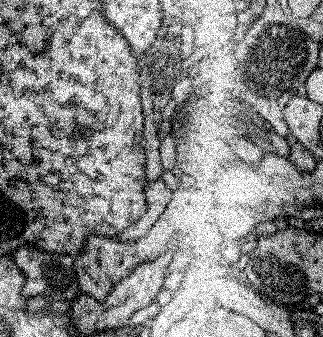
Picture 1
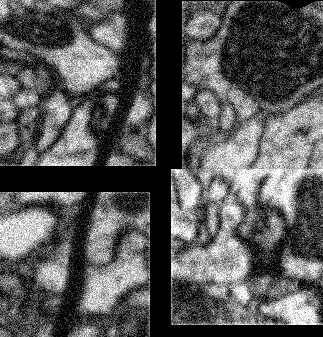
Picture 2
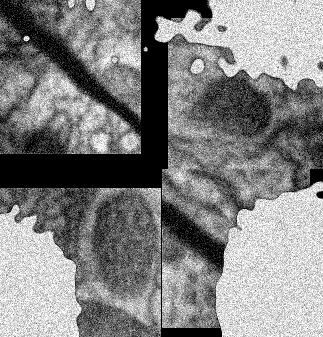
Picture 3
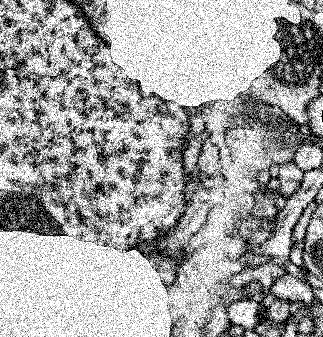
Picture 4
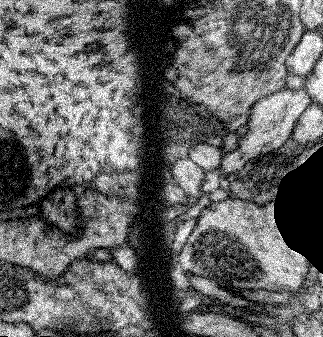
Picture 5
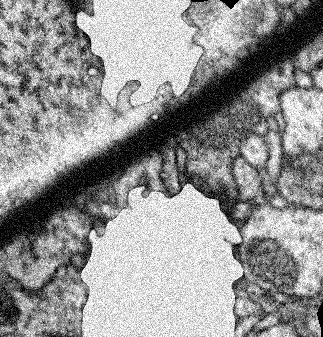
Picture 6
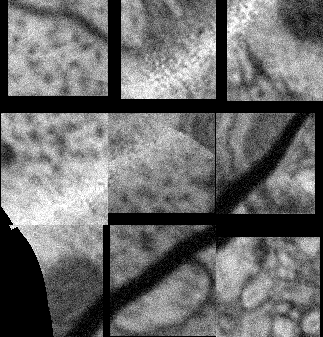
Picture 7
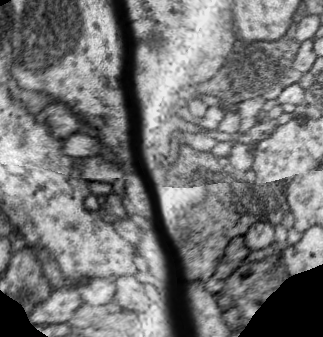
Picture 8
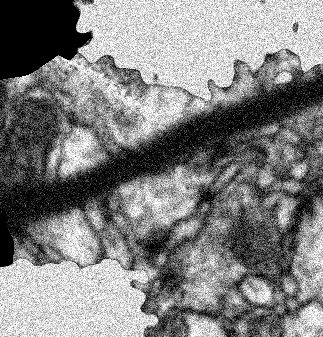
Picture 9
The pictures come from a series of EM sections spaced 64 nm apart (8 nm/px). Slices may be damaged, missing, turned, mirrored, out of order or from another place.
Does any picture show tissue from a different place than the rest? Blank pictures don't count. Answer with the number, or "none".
2

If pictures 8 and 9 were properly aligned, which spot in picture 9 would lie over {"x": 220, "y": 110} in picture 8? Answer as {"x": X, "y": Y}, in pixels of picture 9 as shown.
{"x": 302, "y": 151}

